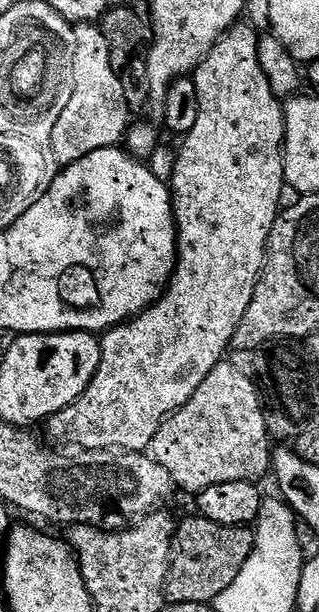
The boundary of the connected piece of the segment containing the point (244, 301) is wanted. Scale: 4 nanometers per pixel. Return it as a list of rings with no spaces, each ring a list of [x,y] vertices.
[[[235,23],[228,32],[208,51],[208,55],[198,64],[197,69],[192,74],[192,79],[196,83],[196,95],[200,99],[200,115],[196,119],[196,127],[188,131],[181,138],[182,150],[178,153],[178,158],[174,161],[174,178],[169,178],[168,184],[172,190],[172,200],[174,203],[174,225],[178,229],[178,262],[174,264],[174,274],[170,277],[170,284],[167,285],[162,296],[154,304],[147,307],[143,313],[136,317],[131,317],[128,321],[123,321],[121,325],[114,326],[113,329],[105,330],[101,334],[102,358],[100,367],[88,383],[84,395],[76,399],[68,407],[61,409],[55,417],[51,417],[45,422],[44,429],[50,432],[49,440],[63,441],[66,447],[77,447],[83,449],[137,449],[146,451],[154,444],[156,431],[162,426],[163,421],[170,417],[192,395],[196,395],[196,387],[208,379],[208,371],[212,367],[223,364],[226,348],[231,348],[236,327],[240,327],[240,319],[244,319],[244,311],[252,303],[252,295],[256,291],[258,276],[266,265],[266,248],[272,227],[276,223],[280,210],[283,208],[282,189],[286,185],[286,162],[284,160],[284,146],[286,144],[286,115],[283,102],[272,91],[268,83],[268,75],[264,75],[264,67],[260,67],[260,55],[258,54],[259,30],[254,30],[250,25]]]

